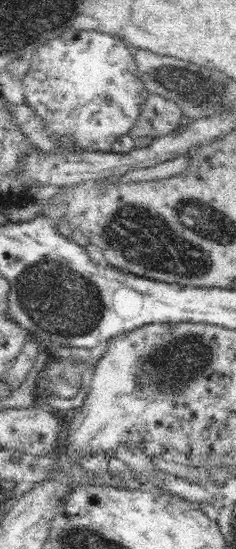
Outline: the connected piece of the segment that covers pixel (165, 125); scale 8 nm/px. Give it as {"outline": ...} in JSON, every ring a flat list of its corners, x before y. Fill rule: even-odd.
{"outline":[[150,93,145,110,129,136,131,139,150,136,157,140,173,134,183,123,184,119,178,105,160,94]]}

